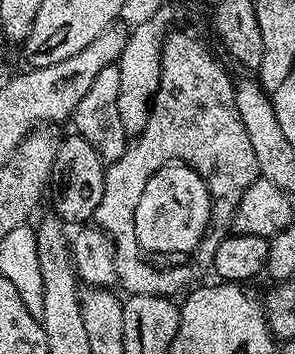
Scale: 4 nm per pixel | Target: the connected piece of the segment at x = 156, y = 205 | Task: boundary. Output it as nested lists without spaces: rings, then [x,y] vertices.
[[[169,163],[156,171],[139,194],[135,210],[135,225],[141,242],[157,250],[191,248],[205,224],[209,189],[204,178],[184,163]]]

